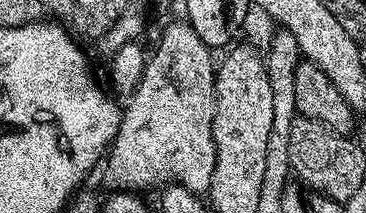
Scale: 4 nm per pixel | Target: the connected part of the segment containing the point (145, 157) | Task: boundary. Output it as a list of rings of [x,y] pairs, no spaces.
[[[184,19],[177,20],[165,28],[161,45],[154,56],[145,61],[145,72],[136,92],[128,97],[121,114],[121,128],[107,153],[105,180],[113,190],[141,190],[166,184],[178,184],[198,194],[208,193],[211,174],[215,174],[215,138],[213,137],[213,115],[215,114],[215,56],[195,34],[195,30]]]

